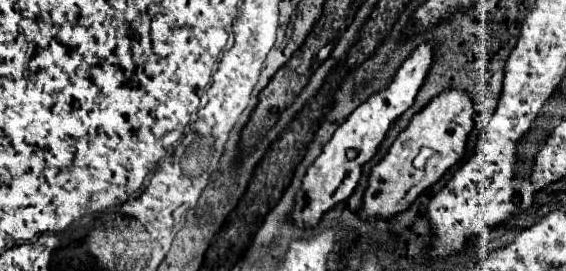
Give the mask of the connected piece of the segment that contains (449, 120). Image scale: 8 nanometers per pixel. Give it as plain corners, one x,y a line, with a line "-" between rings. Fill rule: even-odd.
450,88
450,90
444,90
438,96
434,96
412,118
408,128
396,138
396,142
392,144
392,148
384,156
384,160
372,168
370,186
364,194
364,204
362,204
360,216
388,218
388,216
394,216
394,214
406,210
422,190
432,186
448,168
458,164
466,152
468,134
474,128
474,114
476,114
476,102
474,102
472,94
468,94
462,88
-
422,146
436,150
438,156
428,162
426,170
416,170
412,166
412,158
418,154
418,150

